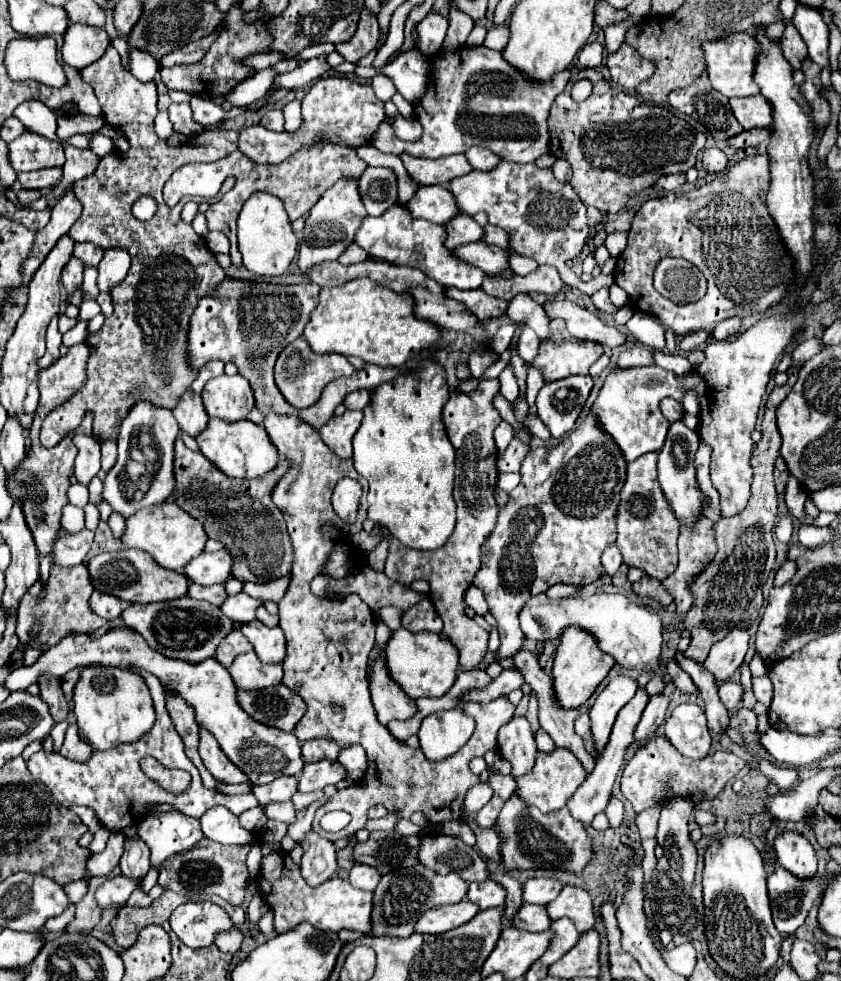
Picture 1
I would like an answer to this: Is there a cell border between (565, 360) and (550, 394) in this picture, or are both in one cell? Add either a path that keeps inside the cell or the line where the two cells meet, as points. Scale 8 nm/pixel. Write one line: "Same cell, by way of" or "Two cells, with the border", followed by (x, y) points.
Two cells, with the border (547, 383), (555, 382), (556, 380), (563, 380), (564, 378), (569, 378), (571, 375), (589, 375)

